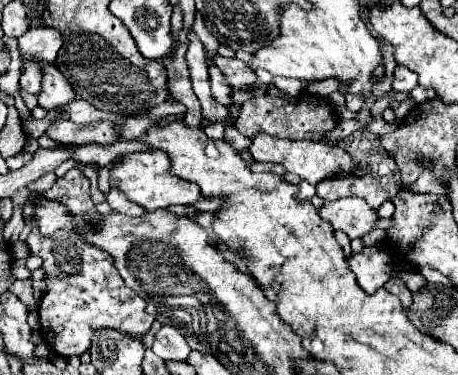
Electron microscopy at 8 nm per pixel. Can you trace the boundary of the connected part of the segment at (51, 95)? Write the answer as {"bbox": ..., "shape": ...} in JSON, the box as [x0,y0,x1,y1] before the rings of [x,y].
{"bbox":[24,56,76,110],"shape":[[[24,56],[24,60],[34,60],[34,62],[38,62],[38,64],[42,64],[42,66],[44,66],[42,90],[40,90],[40,94],[38,94],[38,106],[40,106],[40,108],[44,108],[44,110],[52,110],[52,108],[64,106],[64,104],[68,104],[68,102],[72,102],[72,100],[76,98],[76,94],[74,94],[72,86],[68,84],[68,80],[60,74],[60,70],[58,70],[54,64],[48,64],[48,62],[44,62],[44,60],[36,60],[36,58],[32,58],[32,56]]]}

